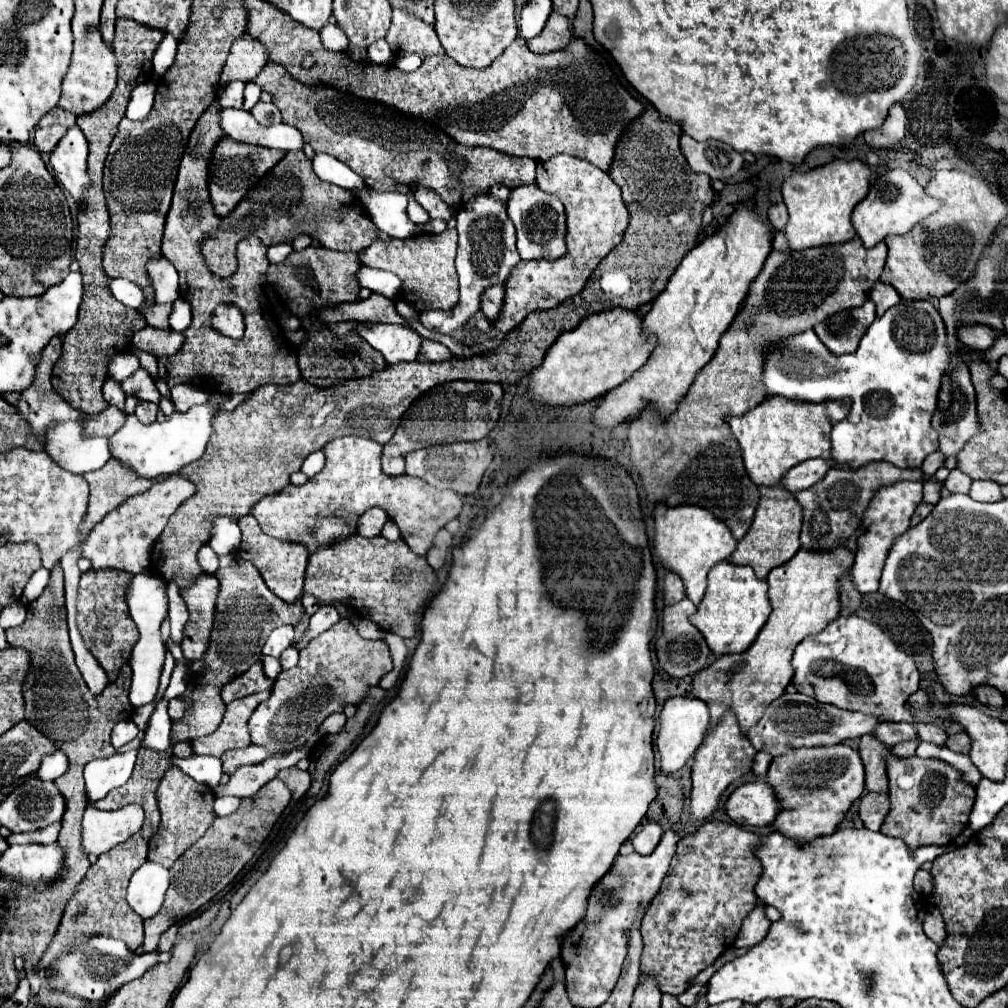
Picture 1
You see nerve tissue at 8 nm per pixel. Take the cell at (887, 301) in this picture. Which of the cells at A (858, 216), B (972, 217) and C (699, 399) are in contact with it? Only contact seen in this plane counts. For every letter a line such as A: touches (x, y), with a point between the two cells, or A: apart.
A: apart
B: touches (892, 286)
C: touches (872, 288)

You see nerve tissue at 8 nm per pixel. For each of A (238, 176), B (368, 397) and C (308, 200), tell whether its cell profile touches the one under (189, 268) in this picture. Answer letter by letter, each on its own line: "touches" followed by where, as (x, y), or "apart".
A: touches (208, 180)
B: touches (274, 384)
C: touches (235, 252)

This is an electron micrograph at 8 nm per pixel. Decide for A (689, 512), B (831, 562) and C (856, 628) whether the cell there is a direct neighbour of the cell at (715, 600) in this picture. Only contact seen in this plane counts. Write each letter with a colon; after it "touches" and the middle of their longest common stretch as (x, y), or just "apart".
A: touches (707, 579)
B: touches (759, 629)
C: apart

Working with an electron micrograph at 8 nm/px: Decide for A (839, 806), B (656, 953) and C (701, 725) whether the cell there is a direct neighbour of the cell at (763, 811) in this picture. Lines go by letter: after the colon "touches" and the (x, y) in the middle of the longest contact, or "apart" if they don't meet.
A: touches (777, 799)
B: touches (737, 824)
C: apart

